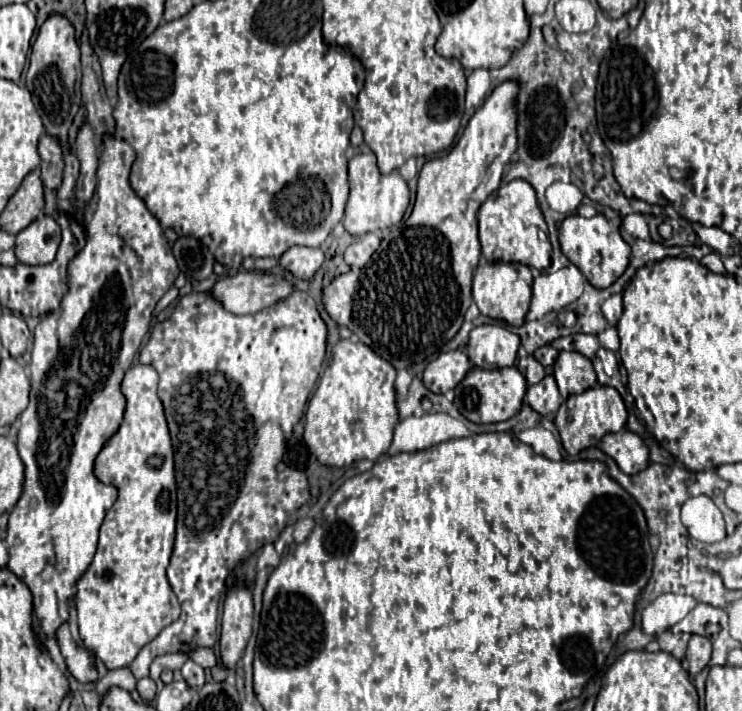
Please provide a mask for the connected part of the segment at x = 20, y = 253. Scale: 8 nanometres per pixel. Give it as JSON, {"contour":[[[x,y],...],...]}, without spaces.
{"contour":[[[41,214],[25,230],[17,234],[15,256],[19,262],[37,266],[55,260],[61,242],[61,228],[51,216]]]}

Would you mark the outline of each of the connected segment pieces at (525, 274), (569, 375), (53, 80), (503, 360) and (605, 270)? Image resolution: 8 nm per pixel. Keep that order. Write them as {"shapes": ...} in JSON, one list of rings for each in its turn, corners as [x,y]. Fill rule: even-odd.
{"shapes":[[[[481,262],[473,276],[473,300],[479,306],[483,316],[503,320],[511,326],[519,326],[525,322],[525,314],[529,310],[531,300],[531,268],[525,264],[505,264],[505,262]]],[[[561,352],[553,369],[553,376],[564,399],[597,386],[597,374],[591,360],[577,352]]],[[[49,16],[45,24],[41,26],[37,40],[33,42],[31,48],[31,58],[29,58],[29,70],[25,78],[25,86],[33,96],[33,104],[37,112],[43,118],[43,126],[47,134],[55,136],[59,144],[63,146],[63,160],[65,160],[65,176],[63,184],[57,190],[57,200],[59,208],[65,214],[73,212],[73,188],[75,180],[79,174],[79,160],[69,148],[69,128],[73,124],[73,116],[81,106],[81,96],[79,96],[79,72],[81,72],[81,62],[79,62],[79,46],[75,40],[75,30],[67,18],[61,16]]],[[[483,324],[471,330],[467,354],[479,368],[507,368],[515,366],[521,340],[503,326]]],[[[579,214],[567,216],[559,228],[559,244],[563,254],[585,274],[585,278],[595,288],[609,288],[629,266],[631,248],[621,238],[619,228],[615,228],[603,214],[593,218],[583,218]]]]}

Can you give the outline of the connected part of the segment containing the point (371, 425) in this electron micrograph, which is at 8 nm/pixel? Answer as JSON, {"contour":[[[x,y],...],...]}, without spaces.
{"contour":[[[341,340],[309,400],[303,440],[311,454],[327,466],[349,466],[357,460],[377,460],[391,446],[391,432],[399,420],[395,406],[395,376],[391,362],[371,352],[367,344]]]}

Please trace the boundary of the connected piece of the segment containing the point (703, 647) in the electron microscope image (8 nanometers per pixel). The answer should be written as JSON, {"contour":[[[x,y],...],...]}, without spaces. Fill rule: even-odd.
{"contour":[[[691,636],[685,658],[689,662],[689,674],[697,676],[711,660],[711,642],[705,636]]]}

